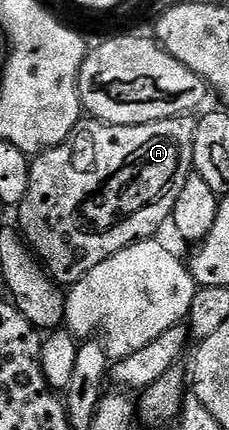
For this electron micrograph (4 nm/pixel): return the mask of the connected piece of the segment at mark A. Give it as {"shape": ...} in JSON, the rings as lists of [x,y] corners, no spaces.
{"shape":[[[192,115],[171,117],[145,125],[105,125],[100,119],[84,119],[68,136],[67,141],[31,158],[30,187],[26,187],[26,199],[22,199],[22,203],[18,206],[18,213],[20,213],[18,229],[52,281],[61,287],[77,285],[88,272],[94,267],[98,267],[98,263],[110,259],[110,255],[131,245],[137,245],[139,241],[146,241],[157,236],[156,232],[163,227],[164,221],[166,225],[166,222],[171,218],[174,203],[178,203],[178,194],[182,192],[182,187],[186,187],[186,179],[193,176],[192,160],[194,159],[196,122],[197,118]]]}

